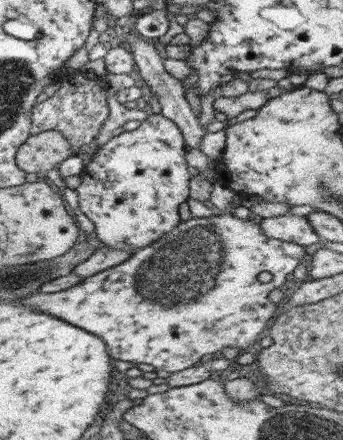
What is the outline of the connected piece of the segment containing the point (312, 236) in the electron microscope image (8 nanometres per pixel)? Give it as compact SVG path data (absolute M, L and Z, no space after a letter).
M285 215L262 219L259 224L268 238L296 243L302 247L321 240L305 216Z

